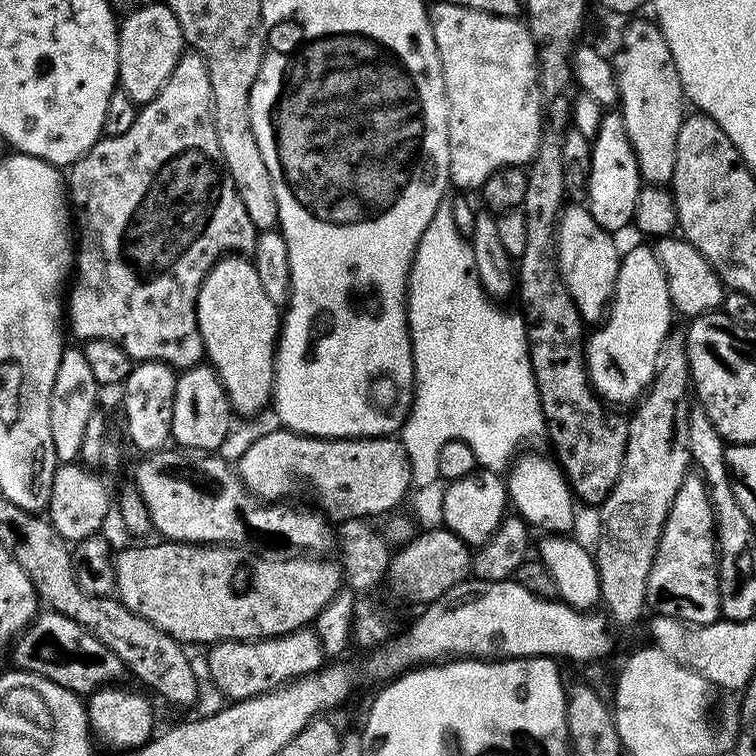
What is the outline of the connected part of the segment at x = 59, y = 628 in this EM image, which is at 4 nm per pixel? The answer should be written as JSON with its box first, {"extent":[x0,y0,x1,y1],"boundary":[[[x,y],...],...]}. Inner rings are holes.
{"extent":[10,610,126,694],"boundary":[[[44,610],[16,637],[10,660],[17,669],[37,672],[40,676],[58,682],[77,694],[91,694],[105,686],[115,685],[126,676],[126,667],[114,651],[98,640],[90,629],[72,621],[66,614]]]}

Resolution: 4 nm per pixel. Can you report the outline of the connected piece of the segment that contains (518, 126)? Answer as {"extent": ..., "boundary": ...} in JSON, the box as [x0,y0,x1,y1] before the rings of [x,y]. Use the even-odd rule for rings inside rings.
{"extent":[428,2,542,190],"boundary":[[[451,2],[431,5],[428,21],[438,46],[448,103],[448,175],[451,183],[455,187],[457,184],[460,190],[476,190],[486,182],[486,178],[490,178],[490,174],[494,174],[494,170],[531,164],[540,141],[542,97],[540,75],[536,69],[536,47],[527,27],[510,16],[486,14],[482,10],[454,6]]]}

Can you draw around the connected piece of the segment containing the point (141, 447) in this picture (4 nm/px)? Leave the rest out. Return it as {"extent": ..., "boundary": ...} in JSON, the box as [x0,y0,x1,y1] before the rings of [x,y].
{"extent":[122,360,177,454],"boundary":[[[157,360],[133,363],[130,374],[122,385],[124,391],[124,416],[128,419],[128,436],[141,454],[167,449],[172,440],[174,418],[174,394],[176,393],[177,369]]]}

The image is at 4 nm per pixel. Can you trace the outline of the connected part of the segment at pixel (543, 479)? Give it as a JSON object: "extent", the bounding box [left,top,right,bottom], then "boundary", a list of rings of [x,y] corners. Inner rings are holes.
{"extent":[506,451,578,534],"boundary":[[[521,451],[513,459],[506,476],[508,499],[515,515],[520,516],[533,529],[541,528],[541,533],[544,534],[571,533],[571,528],[576,524],[578,504],[564,478],[564,473],[560,471],[555,459],[548,457],[547,460],[536,452],[527,451]]]}

